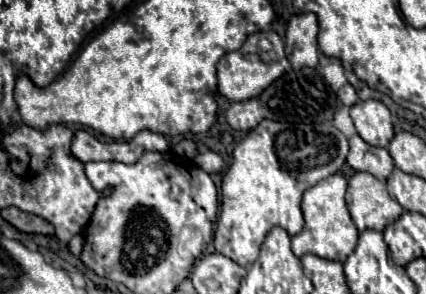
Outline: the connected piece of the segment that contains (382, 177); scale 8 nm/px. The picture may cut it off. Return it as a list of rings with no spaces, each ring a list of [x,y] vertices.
[[[360,135],[350,137],[350,153],[346,161],[354,171],[372,173],[378,181],[386,181],[394,169],[394,161],[388,149],[372,147]]]

